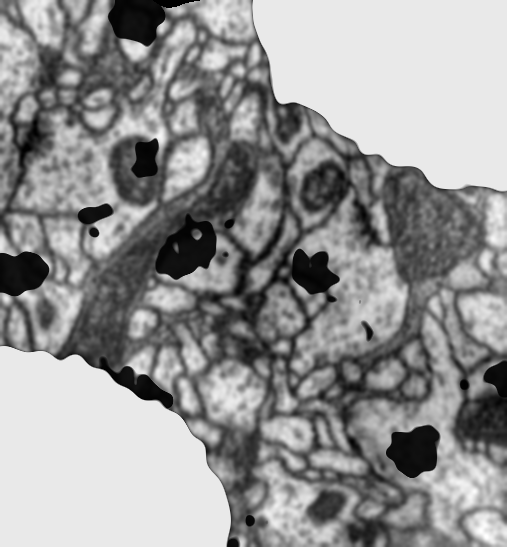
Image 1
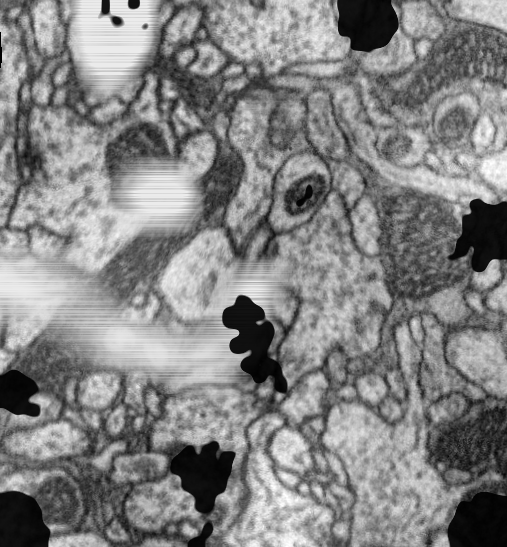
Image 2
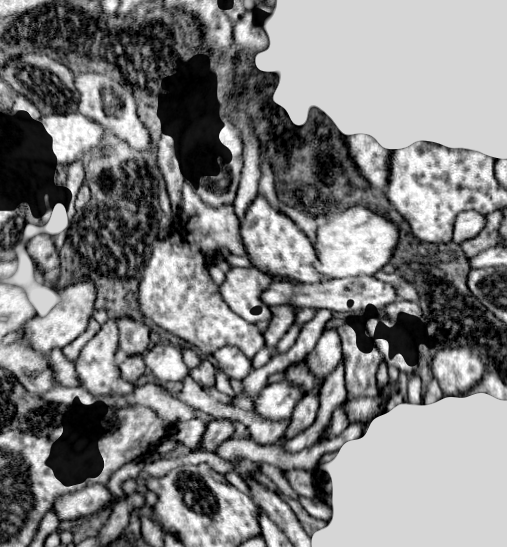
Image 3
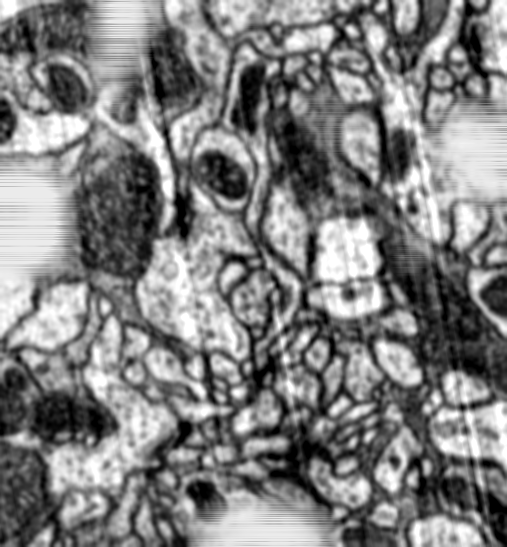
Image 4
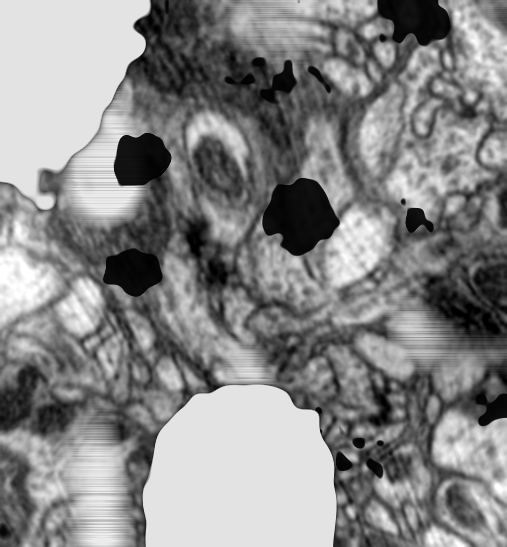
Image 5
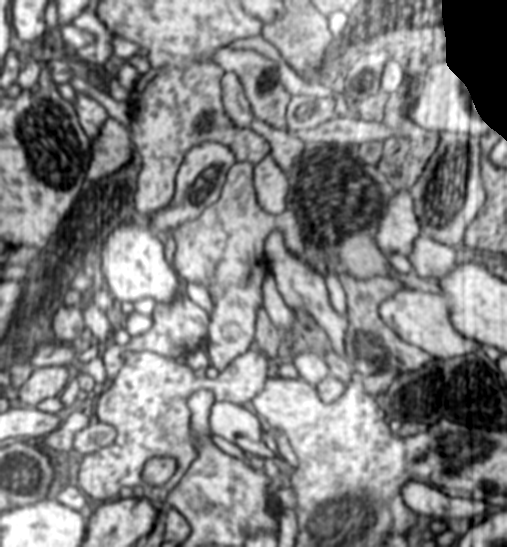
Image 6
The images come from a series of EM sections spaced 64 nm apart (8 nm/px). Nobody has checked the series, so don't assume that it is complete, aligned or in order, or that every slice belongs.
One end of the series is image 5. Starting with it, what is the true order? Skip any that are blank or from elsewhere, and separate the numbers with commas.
5, 3, 4, 1, 2, 6

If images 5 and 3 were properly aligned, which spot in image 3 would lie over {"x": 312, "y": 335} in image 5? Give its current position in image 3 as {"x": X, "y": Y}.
{"x": 323, "y": 312}

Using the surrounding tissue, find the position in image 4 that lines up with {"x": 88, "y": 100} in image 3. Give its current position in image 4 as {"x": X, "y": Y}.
{"x": 98, "y": 96}

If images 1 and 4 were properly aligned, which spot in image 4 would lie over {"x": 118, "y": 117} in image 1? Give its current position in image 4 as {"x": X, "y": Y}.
{"x": 414, "y": 95}

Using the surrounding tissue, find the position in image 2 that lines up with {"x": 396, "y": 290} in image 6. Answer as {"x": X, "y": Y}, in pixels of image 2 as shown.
{"x": 472, "y": 332}

